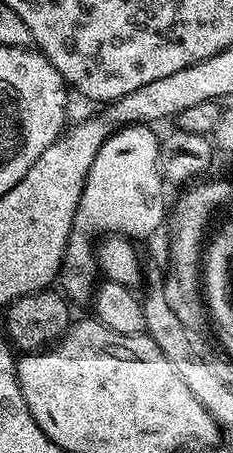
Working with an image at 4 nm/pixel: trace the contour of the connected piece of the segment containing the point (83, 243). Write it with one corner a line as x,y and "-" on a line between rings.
149,125
122,127
114,131
99,153
95,153
95,161
85,178
85,188
73,218
73,232
65,247
65,258
61,260
59,287
70,300
88,300
95,290
93,278
99,275
95,254
98,236
120,233
138,241
152,231
161,231
166,222
167,201
165,203
160,168
161,143
153,131
156,130

